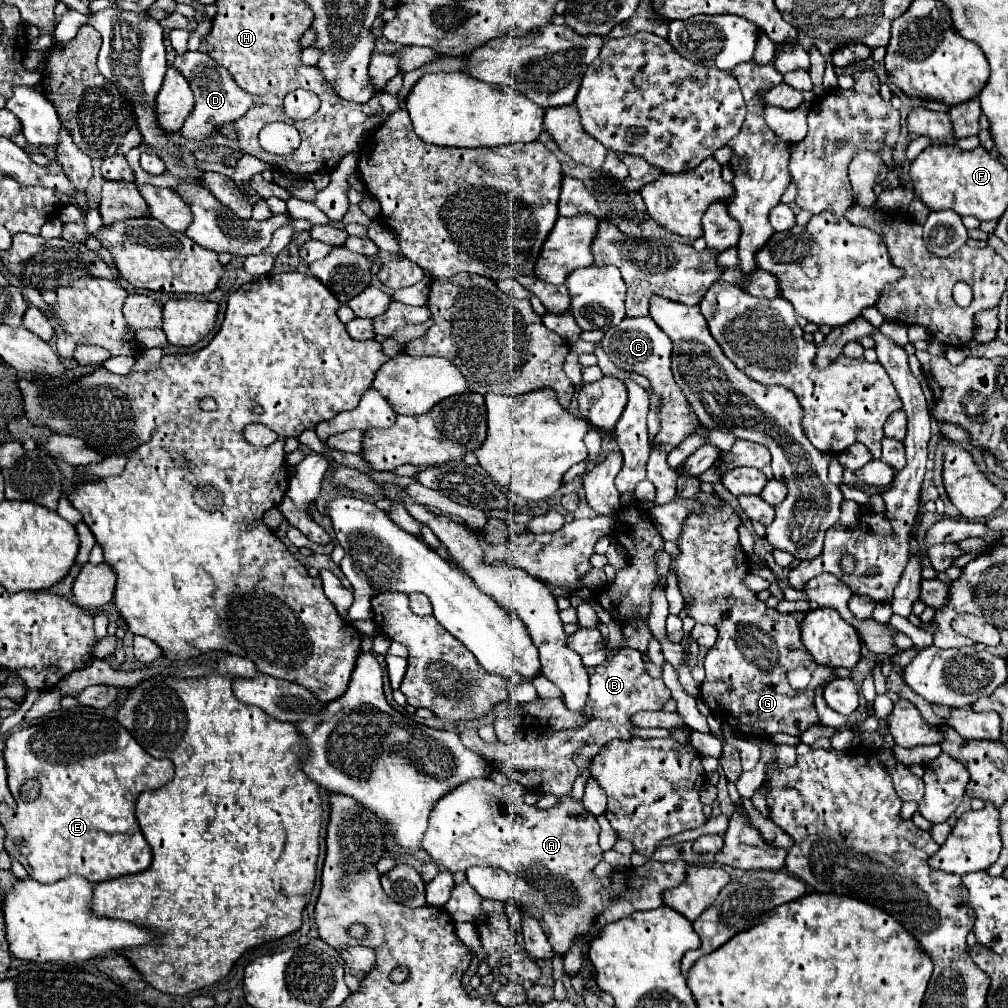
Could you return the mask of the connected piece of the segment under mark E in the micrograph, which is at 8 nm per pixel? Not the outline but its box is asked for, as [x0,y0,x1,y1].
[5,712,173,884]

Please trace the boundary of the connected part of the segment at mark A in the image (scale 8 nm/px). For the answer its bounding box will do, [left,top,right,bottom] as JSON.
[423,778,687,956]

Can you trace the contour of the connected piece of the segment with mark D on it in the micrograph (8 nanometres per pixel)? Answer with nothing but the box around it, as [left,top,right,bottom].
[173,52,257,140]

